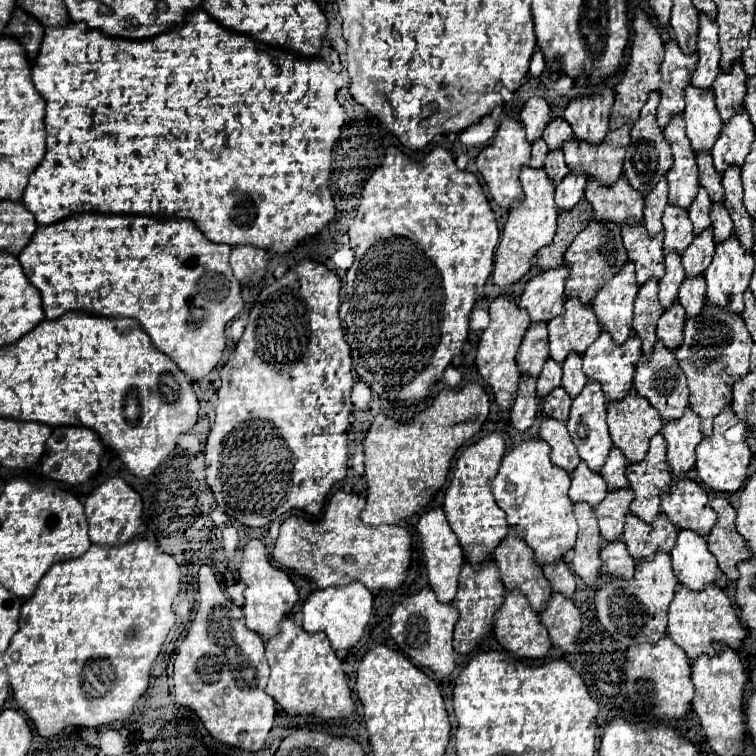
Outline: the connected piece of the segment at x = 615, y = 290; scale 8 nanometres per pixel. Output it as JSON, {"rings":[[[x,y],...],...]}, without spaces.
{"rings":[[[627,260],[621,270],[597,290],[593,298],[593,308],[601,326],[611,332],[617,344],[627,340],[631,332],[633,302],[639,290],[635,284],[635,264]]]}

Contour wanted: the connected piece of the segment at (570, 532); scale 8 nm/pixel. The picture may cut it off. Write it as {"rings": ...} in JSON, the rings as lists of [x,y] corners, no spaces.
{"rings":[[[541,438],[523,440],[517,448],[503,456],[499,474],[491,490],[495,502],[507,514],[507,522],[523,532],[523,540],[533,548],[537,564],[549,564],[563,558],[573,548],[577,536],[577,522],[573,516],[573,502],[567,496],[569,474],[555,466],[549,458],[551,446]]]}

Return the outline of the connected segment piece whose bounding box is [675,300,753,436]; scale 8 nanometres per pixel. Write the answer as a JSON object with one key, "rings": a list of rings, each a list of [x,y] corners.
{"rings":[[[705,300],[701,314],[687,318],[683,328],[683,344],[675,348],[675,356],[679,368],[689,380],[689,402],[701,418],[701,430],[705,436],[711,434],[713,418],[721,412],[721,408],[731,404],[731,384],[739,376],[747,374],[751,344],[751,334],[737,312],[729,312],[727,308],[719,308]]]}

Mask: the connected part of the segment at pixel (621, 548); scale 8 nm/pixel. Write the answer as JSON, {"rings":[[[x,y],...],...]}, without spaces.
{"rings":[[[621,540],[603,542],[601,558],[603,558],[605,570],[611,576],[623,576],[623,578],[631,578],[633,576],[635,560],[631,560],[631,554],[629,554],[625,542],[621,542]]]}

